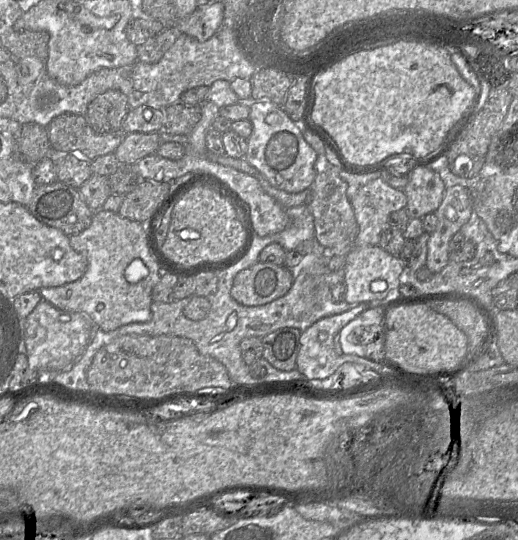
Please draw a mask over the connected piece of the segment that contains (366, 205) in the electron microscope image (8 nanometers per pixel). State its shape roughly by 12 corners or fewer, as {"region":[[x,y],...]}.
{"region":[[381,178],[350,201],[356,246],[378,245],[389,215],[406,207],[404,190]]}

